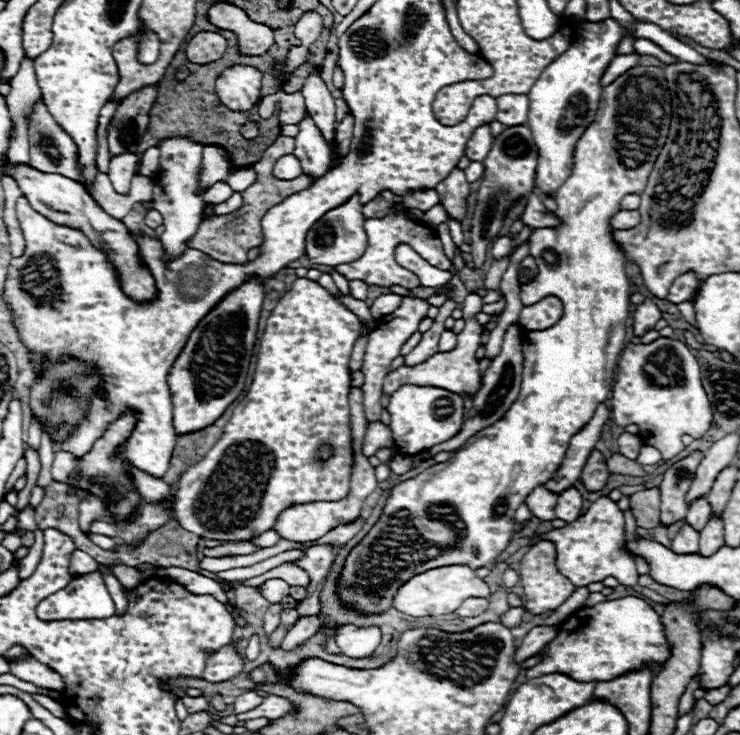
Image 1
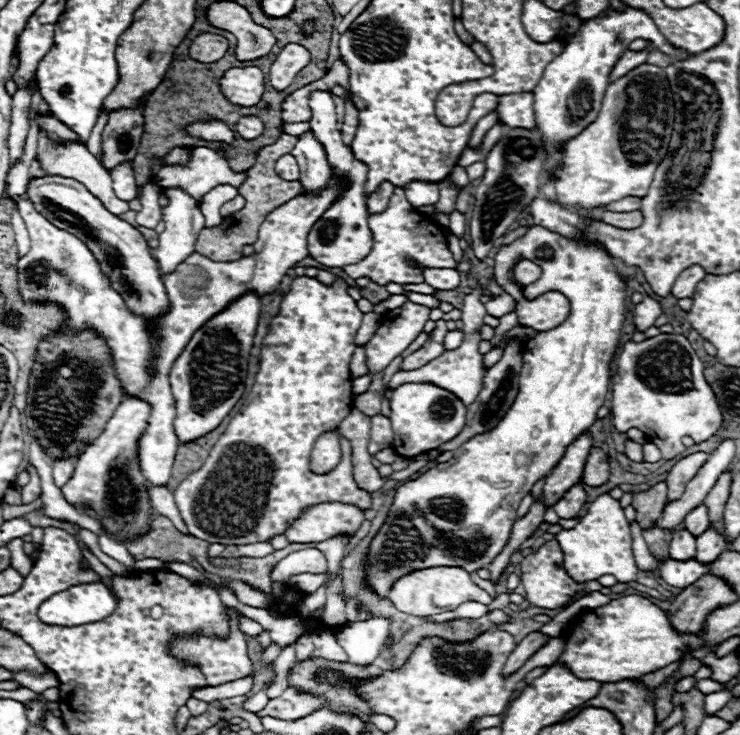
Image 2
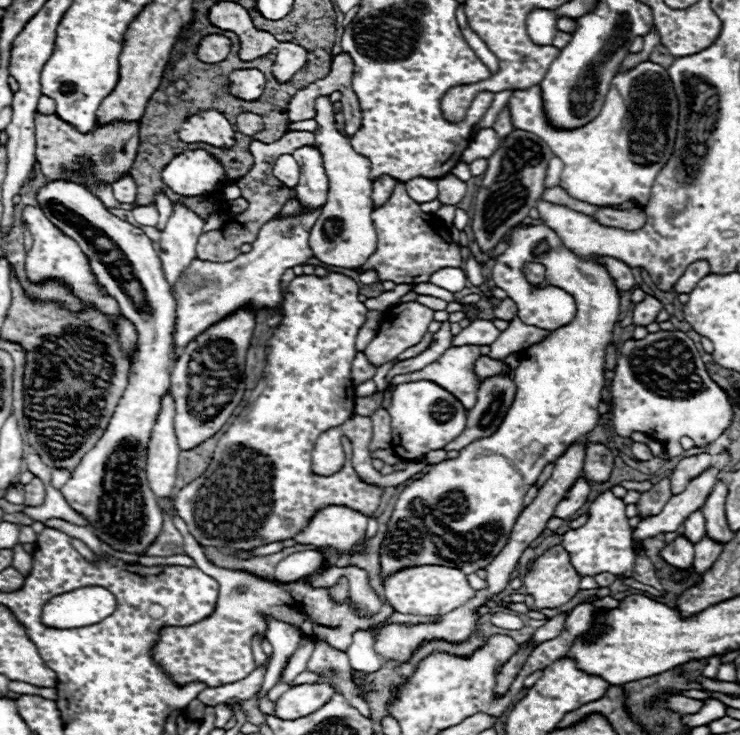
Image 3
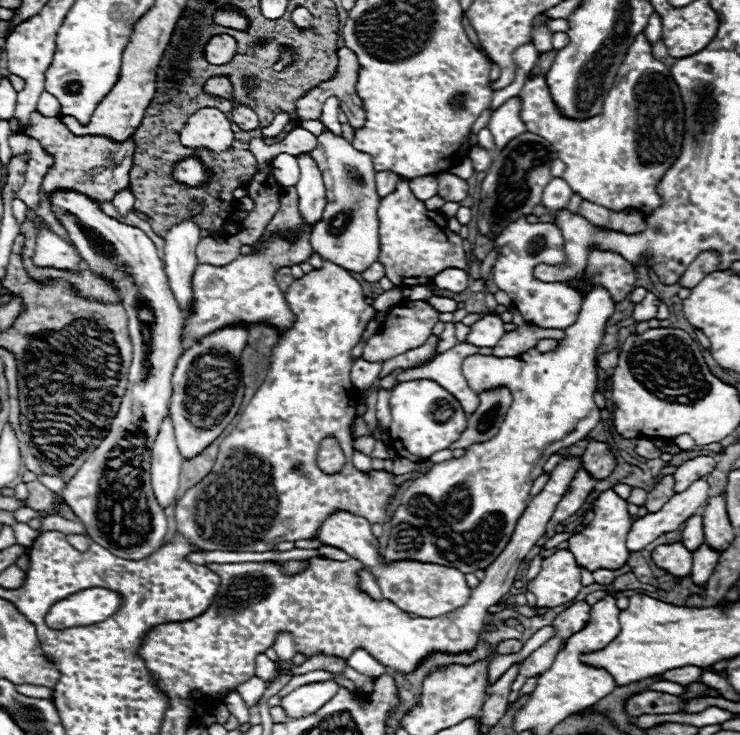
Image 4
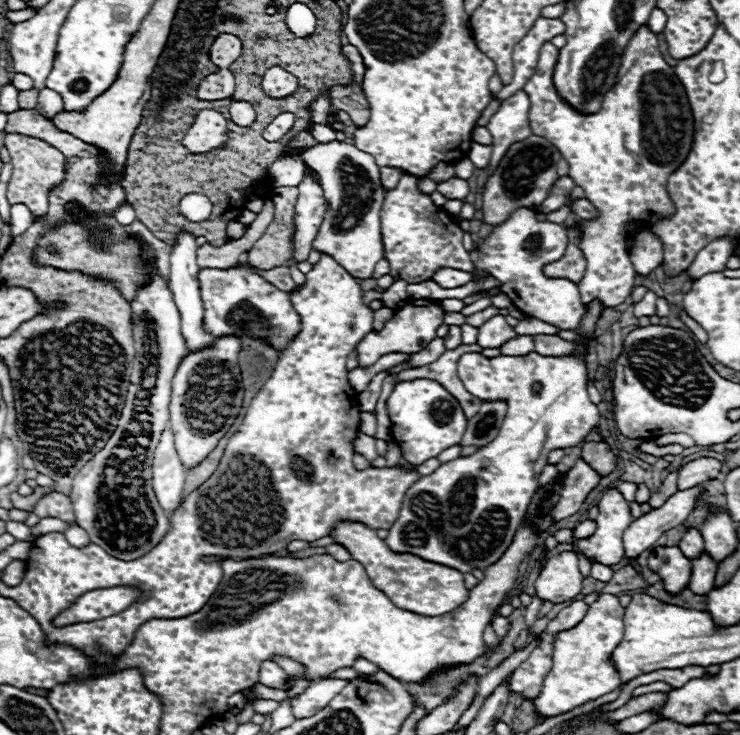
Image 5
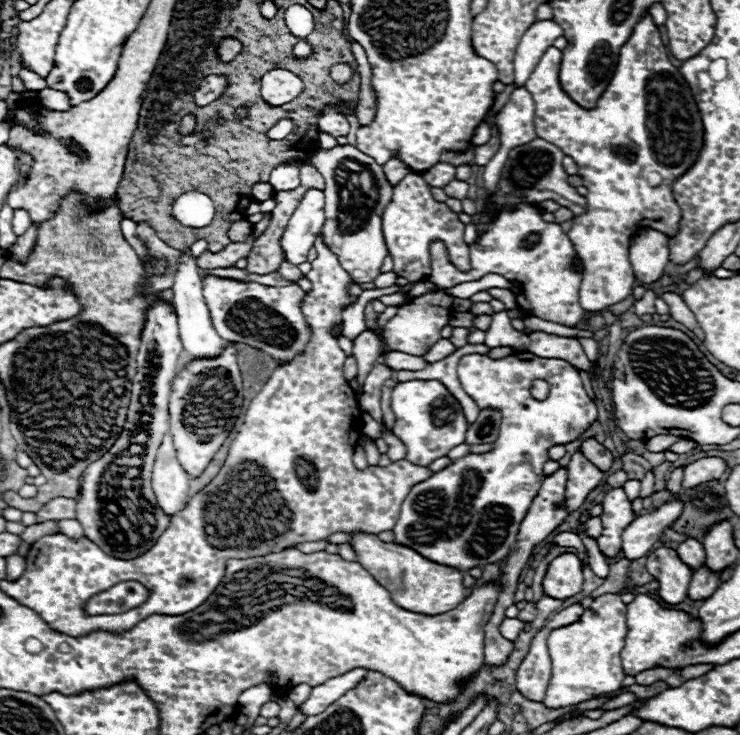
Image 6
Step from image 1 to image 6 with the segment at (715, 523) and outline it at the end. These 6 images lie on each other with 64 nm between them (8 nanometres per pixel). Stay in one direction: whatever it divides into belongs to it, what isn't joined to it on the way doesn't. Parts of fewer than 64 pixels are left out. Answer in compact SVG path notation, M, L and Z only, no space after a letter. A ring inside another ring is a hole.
M702 566L692 576L692 582L690 582L690 588L688 588L688 598L690 600L706 600L718 586L720 586L718 574L714 574L706 566Z

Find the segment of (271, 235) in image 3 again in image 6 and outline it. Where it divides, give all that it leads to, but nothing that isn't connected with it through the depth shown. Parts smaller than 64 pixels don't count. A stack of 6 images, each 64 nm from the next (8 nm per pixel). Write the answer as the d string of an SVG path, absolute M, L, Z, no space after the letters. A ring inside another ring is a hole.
M222 278L204 280L204 298L208 302L212 324L216 332L236 344L248 344L266 352L278 364L288 364L300 356L310 342L310 326L302 314L302 298L306 292L297 283L283 287L270 288L262 284L244 284Z

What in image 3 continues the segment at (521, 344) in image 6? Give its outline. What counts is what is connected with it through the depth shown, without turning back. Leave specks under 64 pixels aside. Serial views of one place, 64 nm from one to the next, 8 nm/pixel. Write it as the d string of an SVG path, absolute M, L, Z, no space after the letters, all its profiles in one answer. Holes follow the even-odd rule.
M478 318L468 328L464 328L458 336L454 336L454 344L476 344L476 346L490 346L500 336L500 330L494 326L492 320Z

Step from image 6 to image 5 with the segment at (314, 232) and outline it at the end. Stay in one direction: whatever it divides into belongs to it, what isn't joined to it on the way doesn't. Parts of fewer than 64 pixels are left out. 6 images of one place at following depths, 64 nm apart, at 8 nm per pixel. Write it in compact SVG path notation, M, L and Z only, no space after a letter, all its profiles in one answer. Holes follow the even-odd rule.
M304 176L304 180L298 186L300 196L296 202L296 212L294 212L294 262L304 262L308 260L308 252L312 250L312 242L318 234L318 228L324 220L326 214L326 198L322 188L310 178Z

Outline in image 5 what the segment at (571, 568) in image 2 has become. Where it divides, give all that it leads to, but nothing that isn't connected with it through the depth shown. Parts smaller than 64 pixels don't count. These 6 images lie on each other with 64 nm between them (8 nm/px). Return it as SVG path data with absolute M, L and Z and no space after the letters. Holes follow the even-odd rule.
M610 488L600 504L600 514L596 518L596 534L590 538L582 538L574 544L576 552L584 552L588 558L596 558L598 562L604 562L608 566L620 562L624 556L624 546L622 546L622 534L624 530L632 524L632 514L630 506L624 500L624 496L616 490Z

